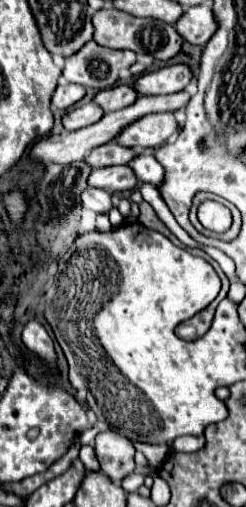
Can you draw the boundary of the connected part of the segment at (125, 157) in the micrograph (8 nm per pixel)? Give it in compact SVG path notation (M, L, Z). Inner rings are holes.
M109 142L107 146L99 146L97 150L93 150L85 162L89 162L93 168L101 168L101 166L115 166L115 164L129 164L133 158L137 156L137 152L133 148L125 148L117 142Z

